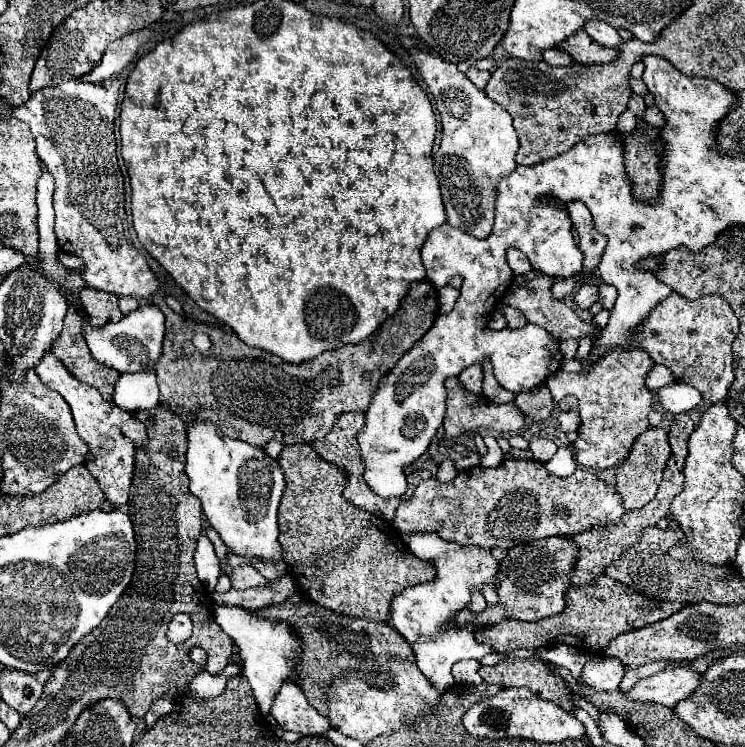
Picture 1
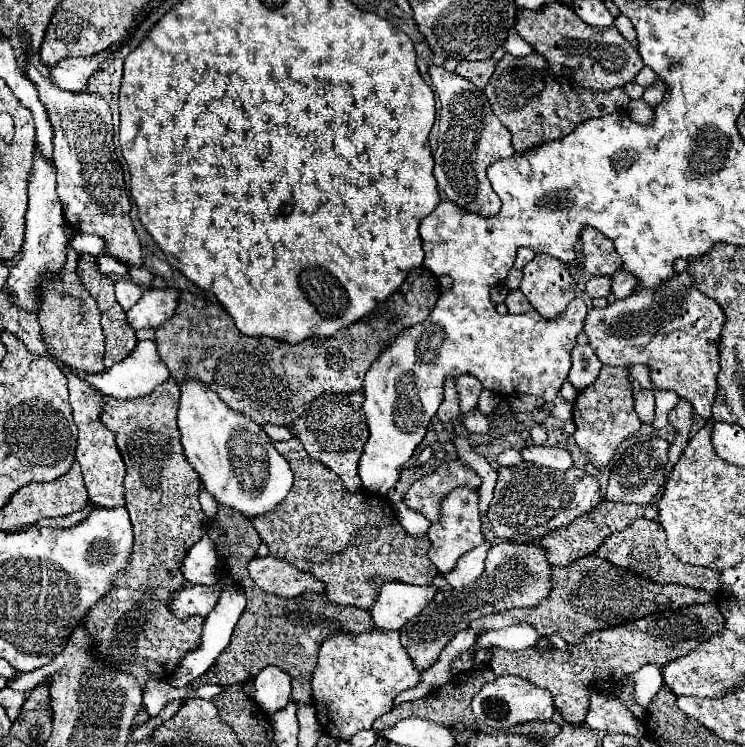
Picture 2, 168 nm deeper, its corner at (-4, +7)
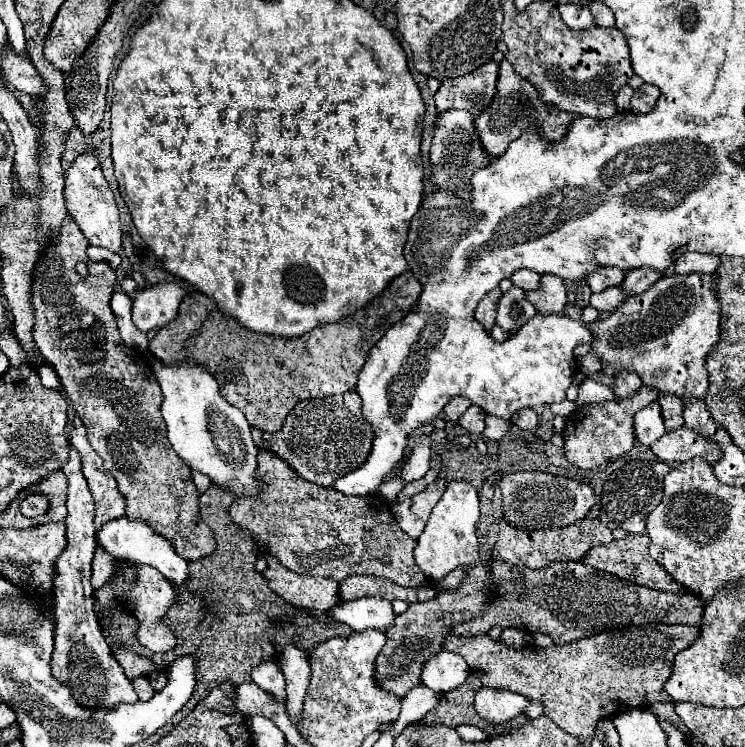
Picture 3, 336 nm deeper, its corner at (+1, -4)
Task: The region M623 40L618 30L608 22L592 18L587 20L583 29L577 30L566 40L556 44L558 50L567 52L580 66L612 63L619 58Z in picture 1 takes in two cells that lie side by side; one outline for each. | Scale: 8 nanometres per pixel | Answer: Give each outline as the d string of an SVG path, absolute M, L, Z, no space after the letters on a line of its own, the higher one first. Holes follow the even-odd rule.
M598 18L587 20L583 29L585 29L585 32L587 32L590 38L598 44L601 44L601 46L620 48L621 43L623 43L621 36L618 34L618 30L610 26L608 22L604 22Z
M585 29L577 30L566 40L556 44L558 50L567 52L580 66L592 66L612 63L619 58L618 48L601 46L588 36Z

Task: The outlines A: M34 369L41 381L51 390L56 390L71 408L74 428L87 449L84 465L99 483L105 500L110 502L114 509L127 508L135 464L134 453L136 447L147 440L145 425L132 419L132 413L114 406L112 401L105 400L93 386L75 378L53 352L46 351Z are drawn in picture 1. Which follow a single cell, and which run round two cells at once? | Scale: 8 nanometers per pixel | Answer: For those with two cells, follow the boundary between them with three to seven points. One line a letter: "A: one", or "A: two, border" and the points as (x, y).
A: one

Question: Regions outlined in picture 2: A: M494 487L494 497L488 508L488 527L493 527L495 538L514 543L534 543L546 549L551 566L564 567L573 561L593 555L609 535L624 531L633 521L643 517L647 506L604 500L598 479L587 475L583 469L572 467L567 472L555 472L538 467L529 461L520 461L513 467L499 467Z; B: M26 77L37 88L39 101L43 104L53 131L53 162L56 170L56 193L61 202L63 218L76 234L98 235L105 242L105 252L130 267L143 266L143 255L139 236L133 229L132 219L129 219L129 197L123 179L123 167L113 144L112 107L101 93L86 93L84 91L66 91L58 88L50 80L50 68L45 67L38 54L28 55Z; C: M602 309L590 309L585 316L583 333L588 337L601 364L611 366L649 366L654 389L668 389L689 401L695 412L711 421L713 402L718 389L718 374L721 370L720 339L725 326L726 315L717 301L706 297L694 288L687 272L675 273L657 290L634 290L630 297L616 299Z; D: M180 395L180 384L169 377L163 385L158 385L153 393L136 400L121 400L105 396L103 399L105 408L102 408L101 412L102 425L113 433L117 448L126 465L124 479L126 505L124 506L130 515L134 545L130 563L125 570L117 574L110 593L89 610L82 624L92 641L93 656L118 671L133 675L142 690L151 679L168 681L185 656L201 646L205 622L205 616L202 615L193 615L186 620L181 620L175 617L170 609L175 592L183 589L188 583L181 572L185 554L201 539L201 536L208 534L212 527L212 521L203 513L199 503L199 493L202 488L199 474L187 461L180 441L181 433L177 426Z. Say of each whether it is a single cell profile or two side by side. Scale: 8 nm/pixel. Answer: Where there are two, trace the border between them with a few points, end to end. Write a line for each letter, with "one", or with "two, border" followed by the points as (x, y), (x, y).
A: two, border (604, 500), (589, 512), (577, 516), (569, 524), (560, 526), (545, 534), (536, 543)
B: one
C: one
D: one

